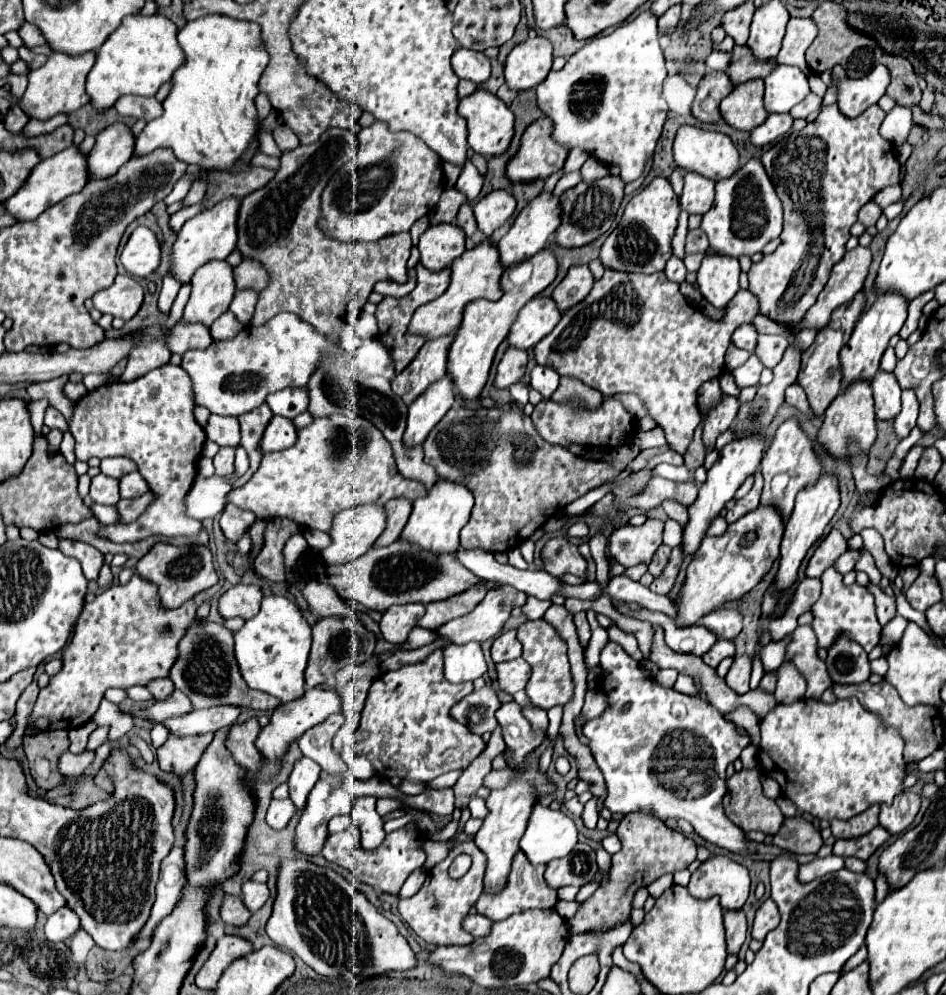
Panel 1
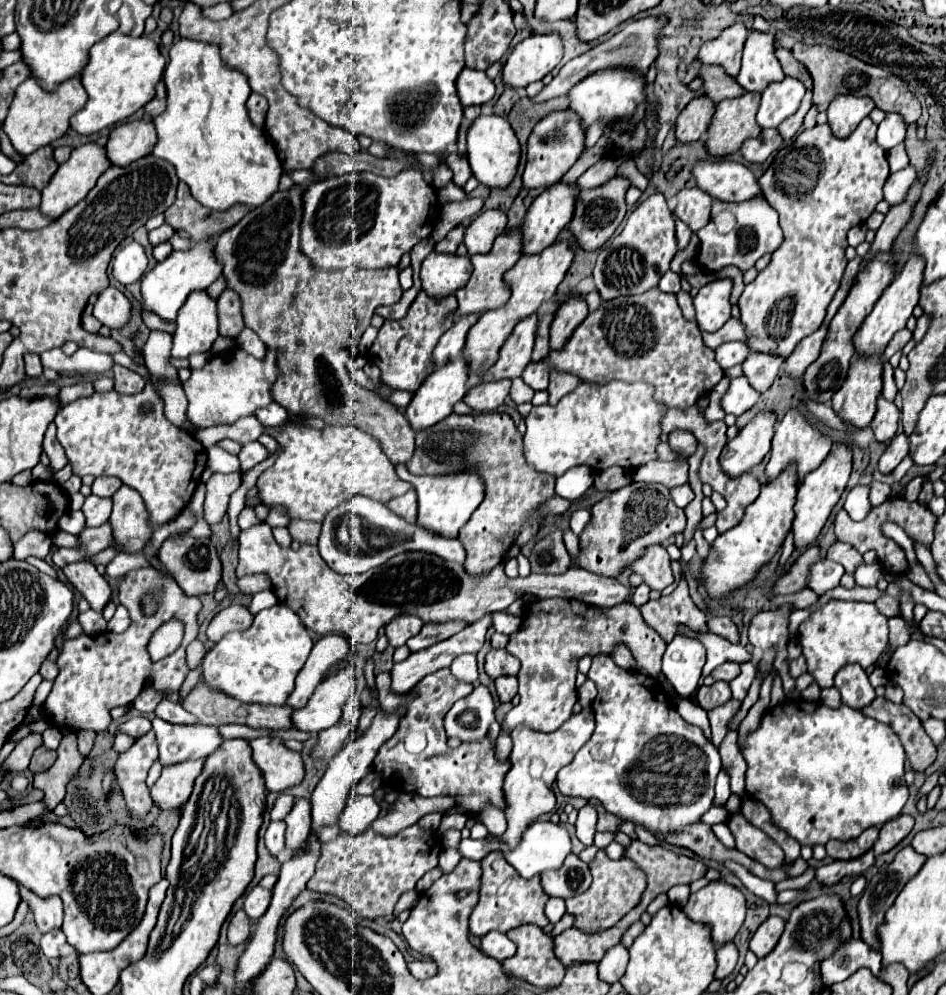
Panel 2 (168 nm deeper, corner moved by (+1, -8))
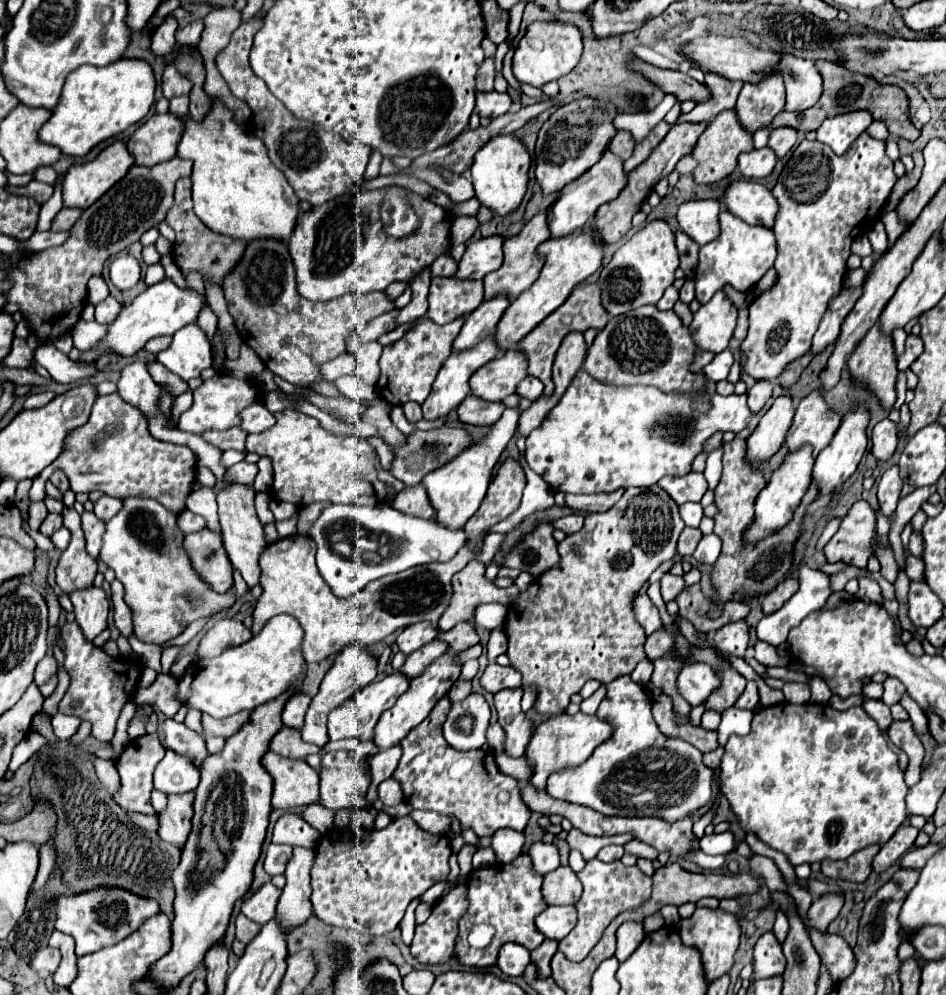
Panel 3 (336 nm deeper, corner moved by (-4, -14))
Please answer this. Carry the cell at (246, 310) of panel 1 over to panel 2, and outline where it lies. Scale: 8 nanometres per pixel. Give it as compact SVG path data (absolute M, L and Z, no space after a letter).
M250 327L242 329L242 333L238 335L238 345L244 351L252 353L254 357L264 357L264 353L266 353L266 345L262 345L262 339L256 337L256 333Z

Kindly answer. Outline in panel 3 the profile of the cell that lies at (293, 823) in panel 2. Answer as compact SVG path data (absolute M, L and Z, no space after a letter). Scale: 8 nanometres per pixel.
M293 847L293 859L287 865L285 877L287 885L283 887L283 893L277 903L275 911L275 921L279 923L283 933L293 931L295 927L301 927L307 923L307 919L313 915L311 911L311 879L309 871L313 865L313 849L303 849L303 847Z

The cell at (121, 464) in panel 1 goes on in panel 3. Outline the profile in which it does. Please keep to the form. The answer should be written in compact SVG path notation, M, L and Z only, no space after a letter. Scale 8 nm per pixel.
M103 495L97 503L95 503L95 515L101 519L101 521L109 521L117 511L121 509L121 499L115 499L115 497L109 497L109 495Z

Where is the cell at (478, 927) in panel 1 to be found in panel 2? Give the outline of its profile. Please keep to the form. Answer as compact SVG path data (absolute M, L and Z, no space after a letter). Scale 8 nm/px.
M490 931L488 935L484 935L480 939L480 951L500 961L500 959L506 959L506 957L512 957L516 953L516 945L504 933Z

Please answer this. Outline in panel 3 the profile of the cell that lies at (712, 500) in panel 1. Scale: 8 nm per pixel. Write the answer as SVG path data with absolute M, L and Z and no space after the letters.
M779 395L771 409L761 417L757 429L747 439L747 459L749 463L761 463L775 455L785 441L785 435L793 421L793 401L791 395Z

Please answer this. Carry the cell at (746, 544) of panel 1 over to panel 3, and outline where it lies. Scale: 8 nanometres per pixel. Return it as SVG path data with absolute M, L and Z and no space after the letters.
M801 447L799 451L791 451L785 455L783 463L775 469L771 481L767 483L767 487L757 497L755 523L751 525L751 529L745 535L751 543L765 539L767 535L775 533L779 527L783 527L785 523L789 523L793 519L793 511L799 507L799 503L801 503L801 499L807 493L807 487L811 483L811 471L813 471L811 447Z

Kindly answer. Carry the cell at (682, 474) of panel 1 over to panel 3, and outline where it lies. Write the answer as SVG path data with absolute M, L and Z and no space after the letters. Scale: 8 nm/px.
M685 503L679 507L681 517L687 527L699 527L699 521L703 519L703 507L701 503Z

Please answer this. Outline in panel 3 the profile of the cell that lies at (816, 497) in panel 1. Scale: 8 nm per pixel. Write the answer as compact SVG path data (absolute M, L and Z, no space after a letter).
M855 407L841 419L841 425L835 431L831 443L815 459L813 479L819 485L819 495L833 493L839 485L843 485L843 481L847 481L855 473L867 447L867 425L869 425L869 411L865 407Z

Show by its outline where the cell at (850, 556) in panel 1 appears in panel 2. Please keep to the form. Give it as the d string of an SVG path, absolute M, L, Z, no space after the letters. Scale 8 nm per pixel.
M824 559L824 561L818 561L812 565L810 569L810 579L808 579L808 587L814 589L818 595L834 589L838 585L838 581L842 579L844 575L844 569L842 565L830 561L830 559Z

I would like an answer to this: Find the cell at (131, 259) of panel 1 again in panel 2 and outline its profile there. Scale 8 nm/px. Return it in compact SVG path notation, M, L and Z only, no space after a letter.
M132 241L128 245L124 245L122 249L118 249L114 253L114 263L112 263L112 273L114 277L122 283L122 285L130 285L142 279L144 271L148 267L148 257L146 251L140 243Z

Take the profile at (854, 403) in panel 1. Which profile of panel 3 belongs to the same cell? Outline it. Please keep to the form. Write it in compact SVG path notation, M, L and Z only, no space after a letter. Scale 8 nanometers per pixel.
M875 323L869 333L861 339L855 351L849 355L849 371L855 381L865 383L873 391L885 409L891 409L897 393L897 357L893 349L893 339L879 335L879 323Z

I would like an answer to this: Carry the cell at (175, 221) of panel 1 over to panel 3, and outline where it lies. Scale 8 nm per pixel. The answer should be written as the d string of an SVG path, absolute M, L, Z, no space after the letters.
M155 263L155 265L147 267L147 273L145 273L145 285L147 285L147 287L149 287L149 285L155 285L155 283L159 283L159 281L163 281L163 279L165 279L165 271L163 271L161 263Z

